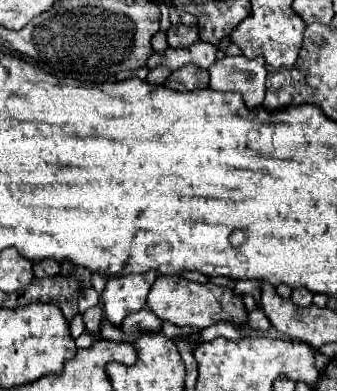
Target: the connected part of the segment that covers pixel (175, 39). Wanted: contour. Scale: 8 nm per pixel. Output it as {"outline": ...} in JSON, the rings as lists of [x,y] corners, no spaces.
{"outline":[[[183,22],[175,24],[169,28],[167,32],[167,42],[169,46],[179,46],[179,48],[187,48],[195,42],[199,42],[199,26],[193,24],[193,26],[185,26]]]}

